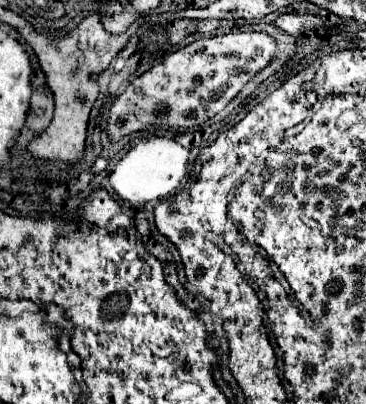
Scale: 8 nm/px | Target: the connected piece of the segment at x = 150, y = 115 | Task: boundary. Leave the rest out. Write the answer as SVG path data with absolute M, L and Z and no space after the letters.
M233 32L230 34L216 35L214 38L196 40L188 46L173 52L158 66L152 66L150 72L144 72L138 76L110 106L108 122L106 122L106 134L112 142L122 140L124 136L144 130L152 124L166 124L166 126L178 126L178 128L192 128L198 124L204 124L208 118L216 116L218 110L224 110L226 104L250 82L260 70L264 70L278 46L274 38L268 38L264 32Z

